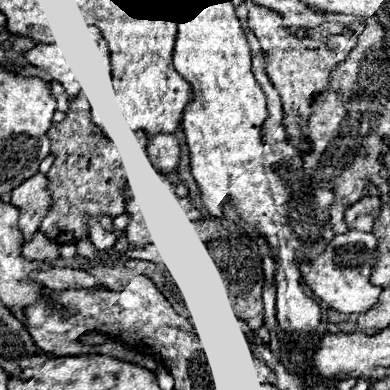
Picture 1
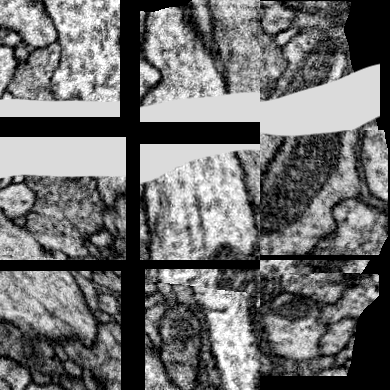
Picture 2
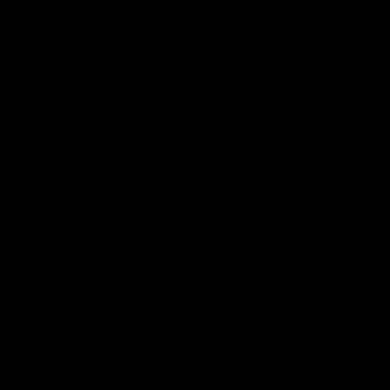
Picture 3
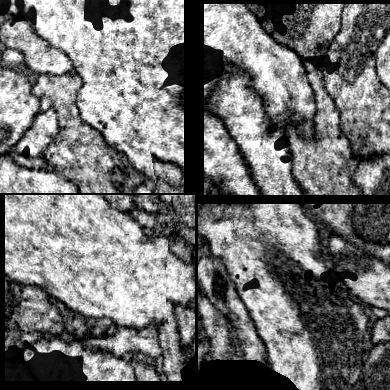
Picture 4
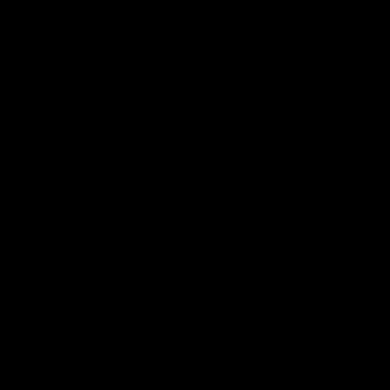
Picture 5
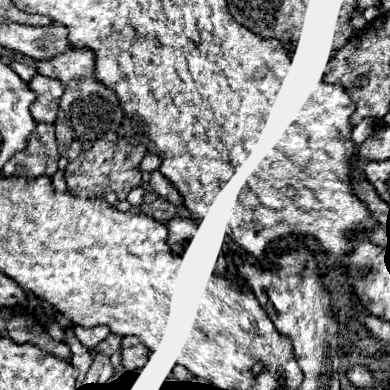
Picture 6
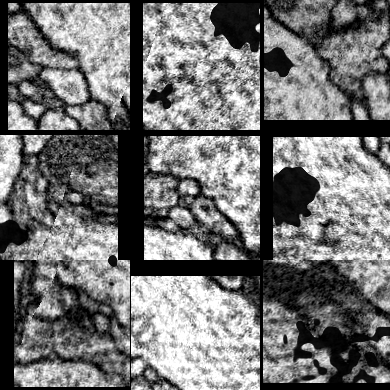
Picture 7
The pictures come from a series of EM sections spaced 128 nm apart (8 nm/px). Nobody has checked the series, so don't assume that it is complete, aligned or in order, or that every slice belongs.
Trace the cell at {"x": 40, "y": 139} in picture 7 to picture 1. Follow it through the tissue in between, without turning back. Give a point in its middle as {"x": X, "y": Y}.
{"x": 32, "y": 195}

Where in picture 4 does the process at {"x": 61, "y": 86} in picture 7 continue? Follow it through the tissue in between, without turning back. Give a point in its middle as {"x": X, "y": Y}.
{"x": 13, "y": 57}

